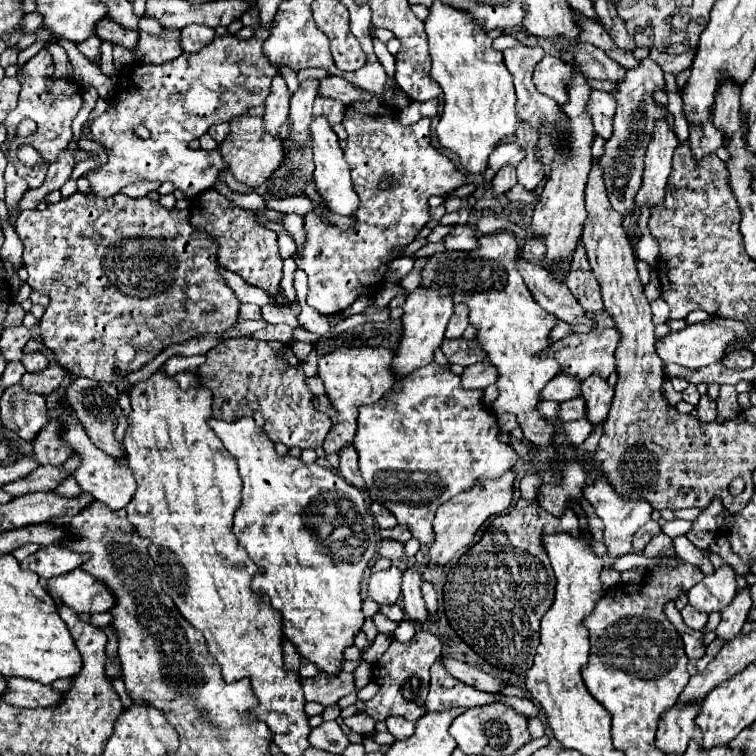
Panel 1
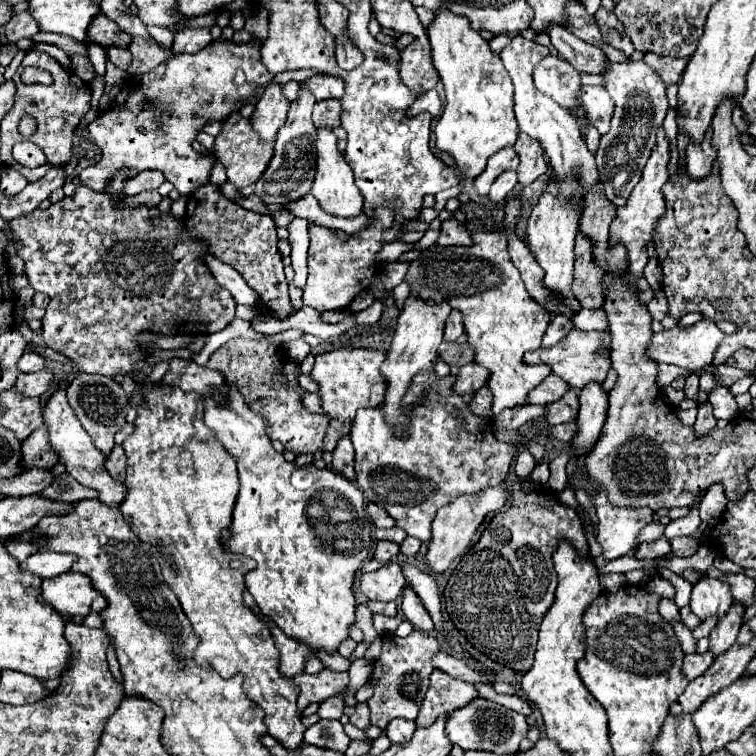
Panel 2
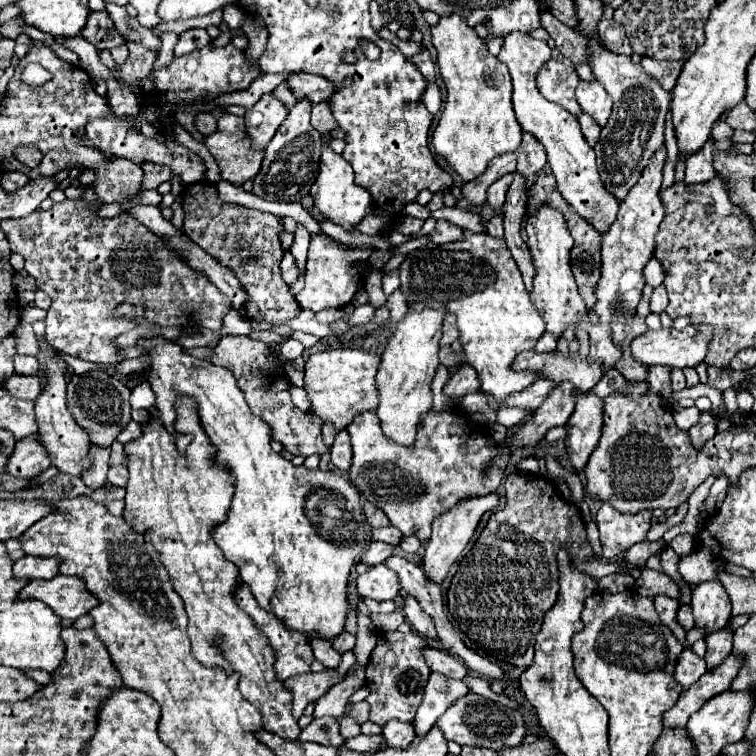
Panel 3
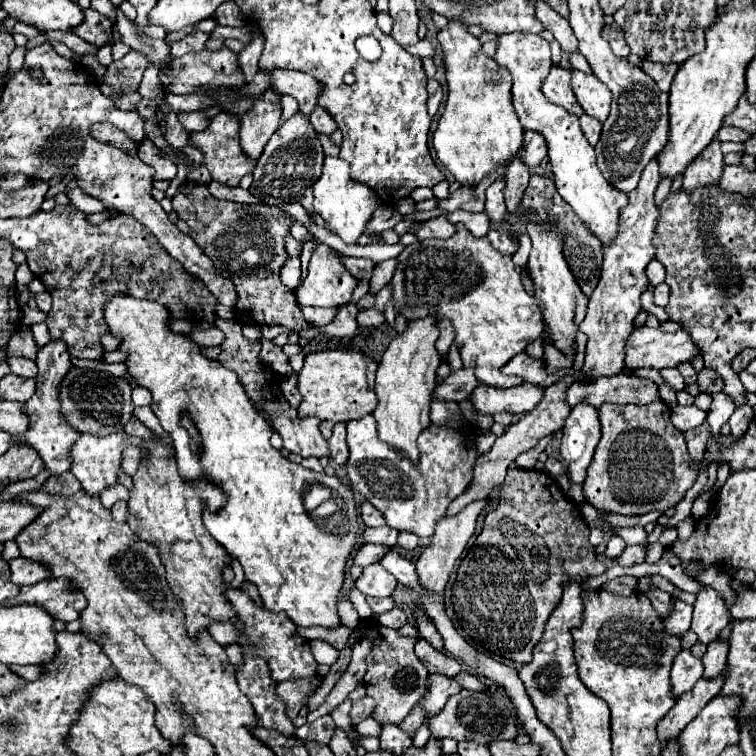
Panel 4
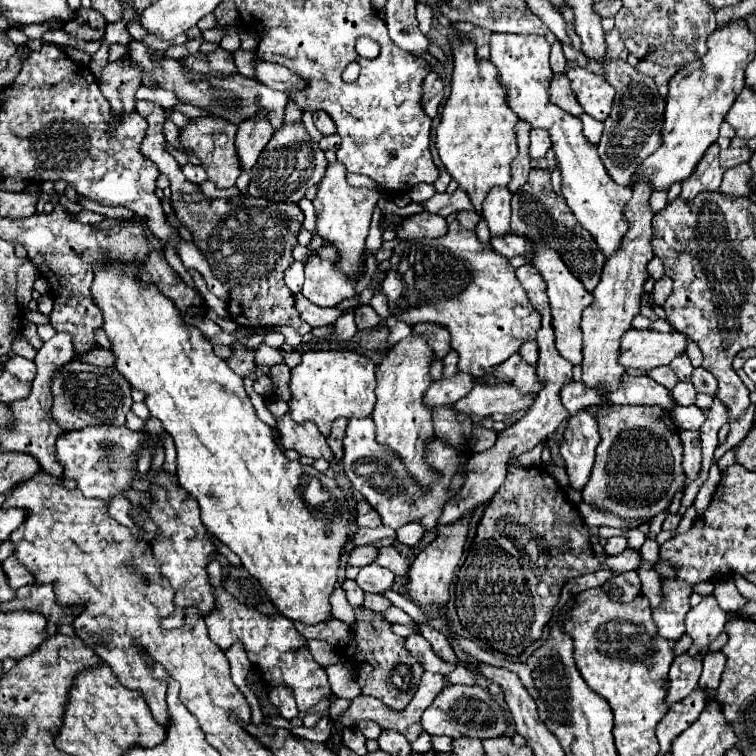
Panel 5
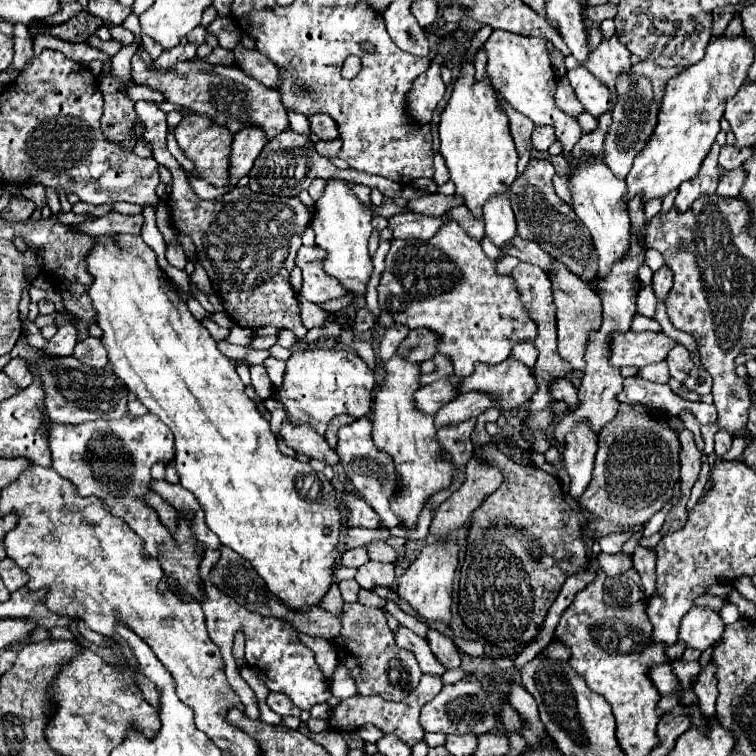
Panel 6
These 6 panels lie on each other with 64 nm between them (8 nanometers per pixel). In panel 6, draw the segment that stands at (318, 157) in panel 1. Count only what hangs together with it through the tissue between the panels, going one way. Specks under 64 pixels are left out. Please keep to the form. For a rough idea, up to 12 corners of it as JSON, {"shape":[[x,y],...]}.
{"shape":[[342,180],[316,200],[322,268],[366,296],[374,270],[370,210]]}

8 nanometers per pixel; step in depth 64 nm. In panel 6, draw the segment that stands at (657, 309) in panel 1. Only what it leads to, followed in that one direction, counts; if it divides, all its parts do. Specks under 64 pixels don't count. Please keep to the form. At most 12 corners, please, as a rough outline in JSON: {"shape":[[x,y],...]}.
{"shape":[[672,270],[654,272],[656,298],[666,298],[672,288]]}

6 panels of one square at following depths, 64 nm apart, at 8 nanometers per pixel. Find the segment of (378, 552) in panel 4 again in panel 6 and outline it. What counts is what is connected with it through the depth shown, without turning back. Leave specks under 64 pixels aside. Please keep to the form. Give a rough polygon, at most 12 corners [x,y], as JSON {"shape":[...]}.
{"shape":[[366,548],[346,550],[340,558],[342,566],[360,568],[368,562]]}

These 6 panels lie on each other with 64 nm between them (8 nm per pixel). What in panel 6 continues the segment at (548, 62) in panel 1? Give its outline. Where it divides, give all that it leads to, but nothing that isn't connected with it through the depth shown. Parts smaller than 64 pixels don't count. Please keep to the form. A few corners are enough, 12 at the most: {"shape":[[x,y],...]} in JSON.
{"shape":[[558,80],[556,106],[574,118],[584,112],[570,82]]}

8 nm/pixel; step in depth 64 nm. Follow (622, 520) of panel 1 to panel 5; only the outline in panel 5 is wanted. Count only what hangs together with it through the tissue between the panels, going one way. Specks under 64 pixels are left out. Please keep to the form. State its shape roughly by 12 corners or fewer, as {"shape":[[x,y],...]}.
{"shape":[[628,530],[628,538],[630,550],[640,550],[646,534],[640,530]]}

